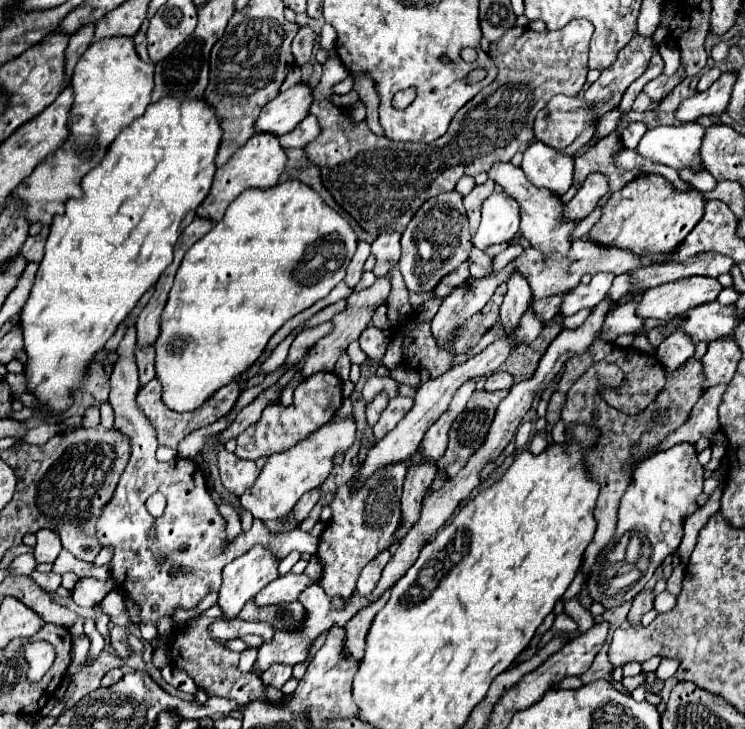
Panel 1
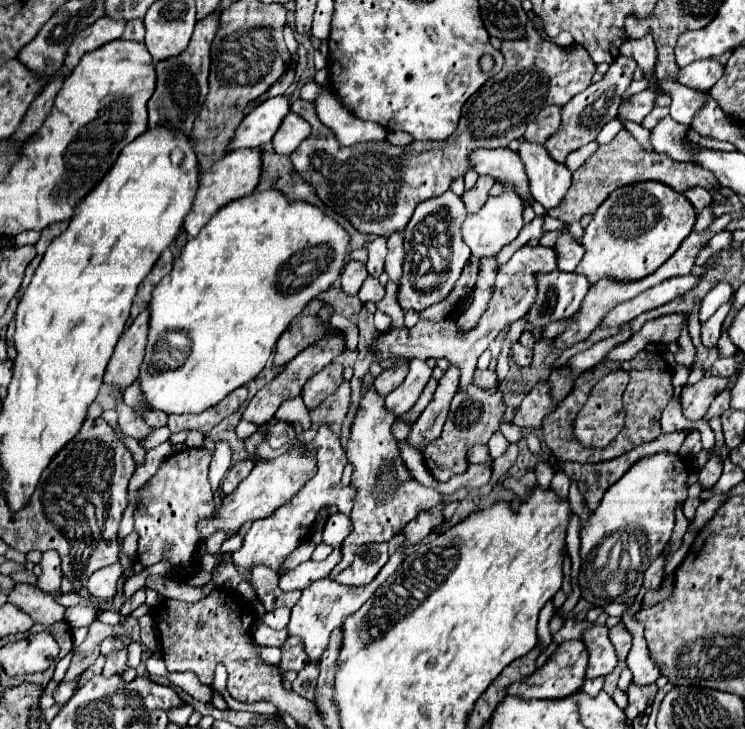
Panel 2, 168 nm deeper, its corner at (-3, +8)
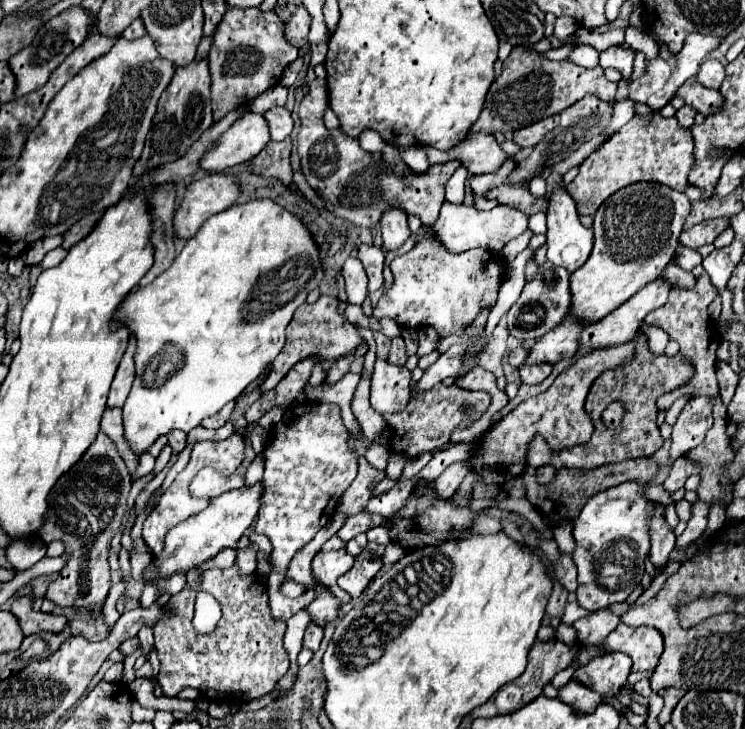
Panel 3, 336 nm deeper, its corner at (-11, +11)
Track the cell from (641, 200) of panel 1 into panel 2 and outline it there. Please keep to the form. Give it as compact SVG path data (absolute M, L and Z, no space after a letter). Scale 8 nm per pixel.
M642 181L620 187L620 191L614 191L598 207L592 223L584 229L580 241L586 253L576 267L576 273L588 275L592 285L602 277L614 277L620 281L642 279L644 275L654 273L678 251L680 243L692 233L694 223L694 205L664 183Z

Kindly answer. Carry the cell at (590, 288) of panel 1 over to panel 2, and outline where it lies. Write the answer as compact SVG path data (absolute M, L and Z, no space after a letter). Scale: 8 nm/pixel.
M554 271L552 275L540 275L538 297L530 307L530 325L544 329L548 323L574 315L584 301L590 285L584 275Z

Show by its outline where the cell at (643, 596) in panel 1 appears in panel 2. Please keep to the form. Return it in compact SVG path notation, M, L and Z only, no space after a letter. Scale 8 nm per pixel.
M660 555L646 571L644 575L644 589L646 591L656 591L662 583L662 573L664 573L664 557Z

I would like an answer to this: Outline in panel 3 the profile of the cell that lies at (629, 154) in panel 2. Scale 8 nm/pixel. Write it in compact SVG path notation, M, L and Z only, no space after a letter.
M658 110L648 122L634 116L580 164L580 174L566 190L578 202L578 212L588 216L594 216L608 196L634 182L658 182L684 192L688 188L688 172L692 168L692 148L694 142L690 130L678 126L676 118L662 118Z

